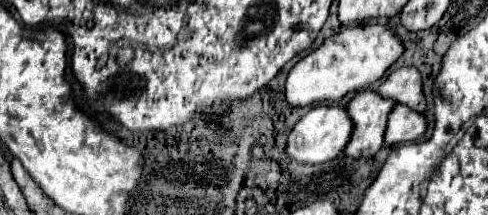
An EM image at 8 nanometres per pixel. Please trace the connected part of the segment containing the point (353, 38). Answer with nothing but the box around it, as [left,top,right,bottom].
[287,25,405,107]

